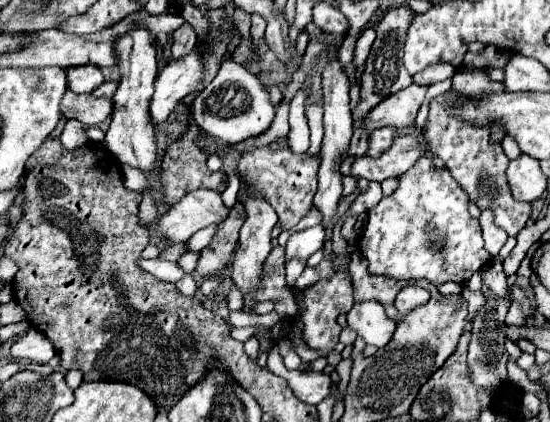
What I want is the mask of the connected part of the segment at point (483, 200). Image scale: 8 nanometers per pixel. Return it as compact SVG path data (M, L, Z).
M447 94L433 100L429 108L429 118L425 126L427 126L427 138L429 138L431 152L437 154L445 162L451 176L469 194L469 198L477 202L479 208L495 210L497 226L501 226L509 236L517 236L531 216L531 204L515 202L511 196L511 190L505 178L509 158L505 156L501 144L489 142L489 128L473 128L473 126L467 126L465 122L451 118L451 114L447 112L445 100L447 100Z

